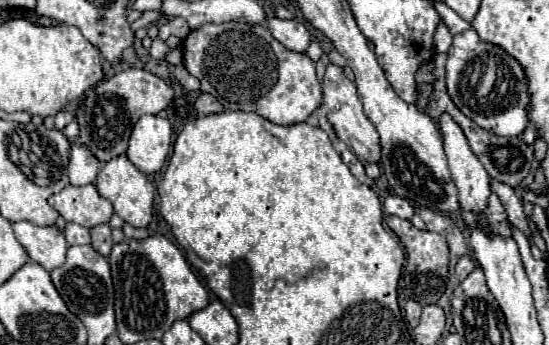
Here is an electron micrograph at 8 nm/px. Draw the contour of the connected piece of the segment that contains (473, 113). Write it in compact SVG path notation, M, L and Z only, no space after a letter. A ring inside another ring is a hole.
M467 29L455 35L453 39L447 59L447 89L449 89L449 97L461 109L461 113L489 133L519 137L529 125L527 105L531 103L531 97L527 93L527 77L523 73L523 67L503 47L481 41L473 29ZM487 73L495 73L497 79L495 85L491 87L491 93L481 97L481 77L485 77Z

